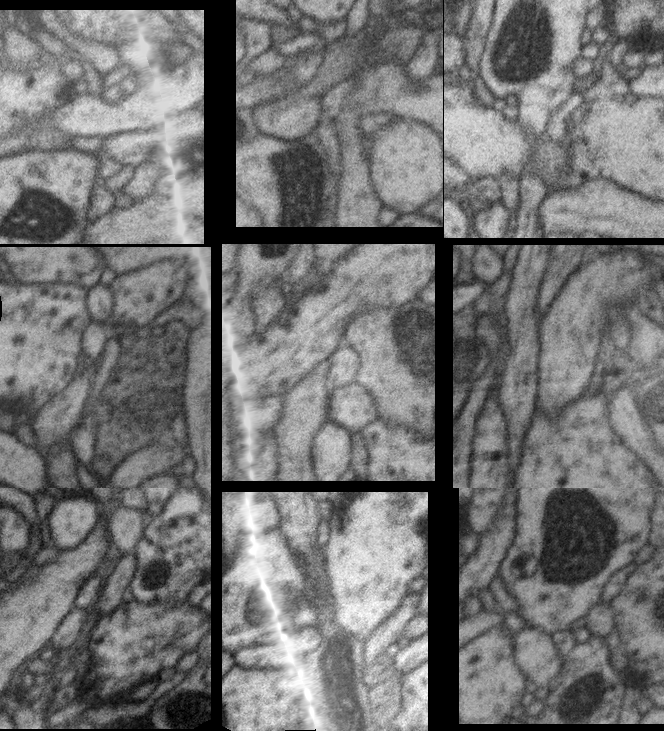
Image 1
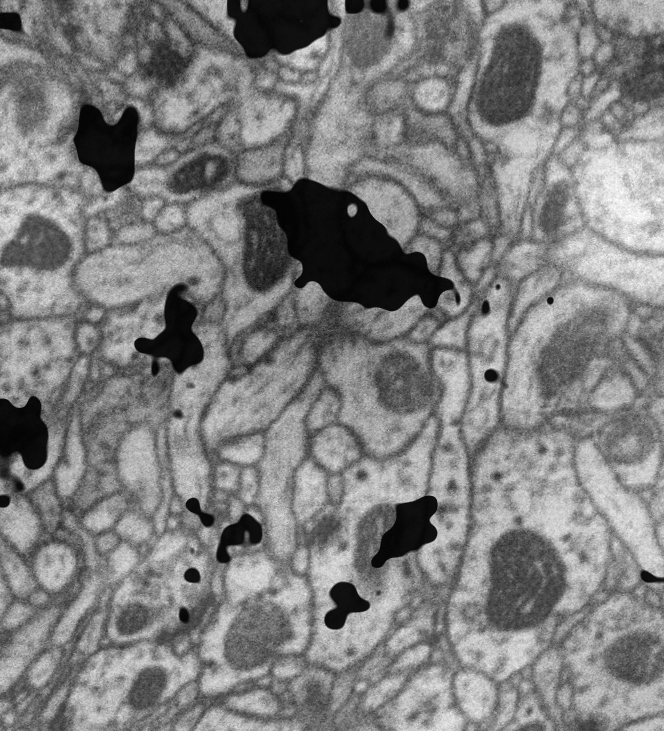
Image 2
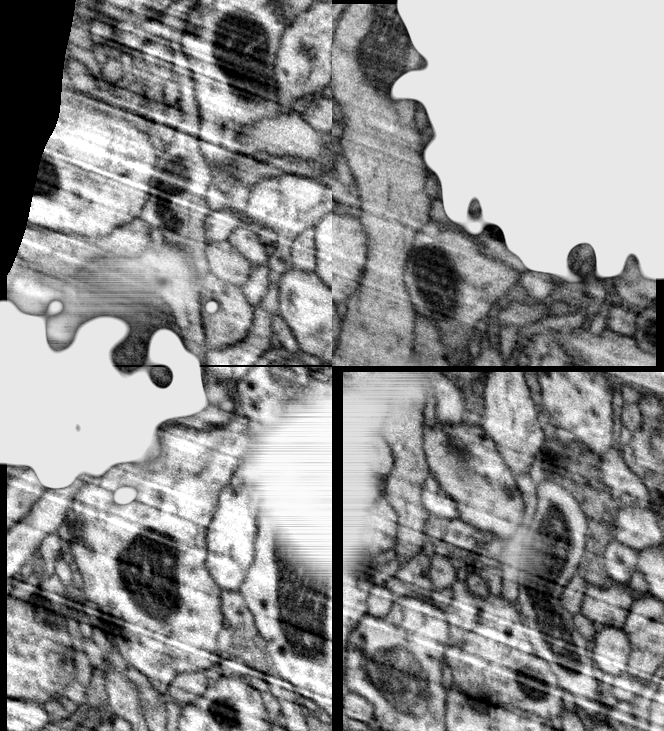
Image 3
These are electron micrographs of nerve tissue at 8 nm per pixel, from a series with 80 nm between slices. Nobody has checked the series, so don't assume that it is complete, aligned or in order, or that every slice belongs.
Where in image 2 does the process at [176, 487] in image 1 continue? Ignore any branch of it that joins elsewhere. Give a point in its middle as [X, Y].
[134, 526]

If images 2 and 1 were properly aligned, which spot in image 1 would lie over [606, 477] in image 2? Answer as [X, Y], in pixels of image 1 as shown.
[646, 435]

